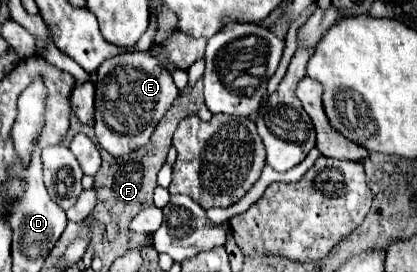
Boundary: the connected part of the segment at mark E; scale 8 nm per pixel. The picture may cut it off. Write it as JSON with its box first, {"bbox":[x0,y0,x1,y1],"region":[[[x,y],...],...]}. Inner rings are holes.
{"bbox":[96,52,178,156],"region":[[[124,52],[102,62],[96,72],[96,140],[112,156],[128,156],[142,148],[162,116],[178,98],[172,74],[150,52]]]}

